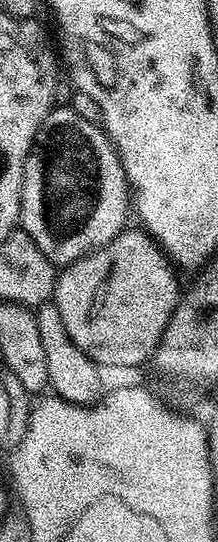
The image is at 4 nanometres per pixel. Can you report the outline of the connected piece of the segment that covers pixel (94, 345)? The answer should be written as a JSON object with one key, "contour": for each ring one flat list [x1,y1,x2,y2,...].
{"contour":[[127,228,108,244,65,267,57,275,52,301,60,312,60,320,64,320,64,328,72,344,89,356,95,366,138,366,153,359,160,336,164,336,164,328,178,307,180,286,178,290,177,273,174,263,145,230]]}

